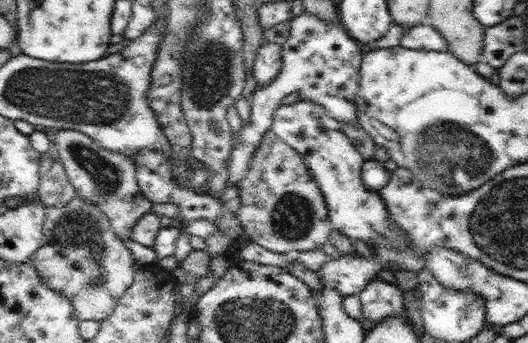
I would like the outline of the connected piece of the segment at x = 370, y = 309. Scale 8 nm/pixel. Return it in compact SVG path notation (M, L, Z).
M373 278L359 293L362 304L362 319L369 319L374 324L382 322L386 316L406 313L403 291L396 283Z

